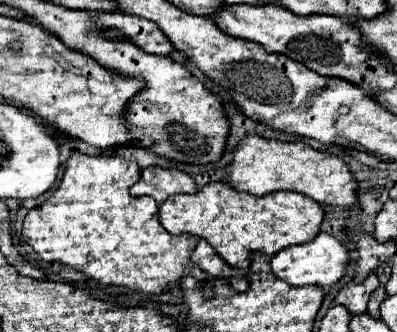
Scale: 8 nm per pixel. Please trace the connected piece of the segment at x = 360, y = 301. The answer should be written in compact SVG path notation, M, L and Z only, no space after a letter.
M371 272L361 284L355 284L353 280L339 290L335 296L335 304L343 304L351 314L361 314L367 312L367 300L369 294L379 286L379 280L375 272Z

